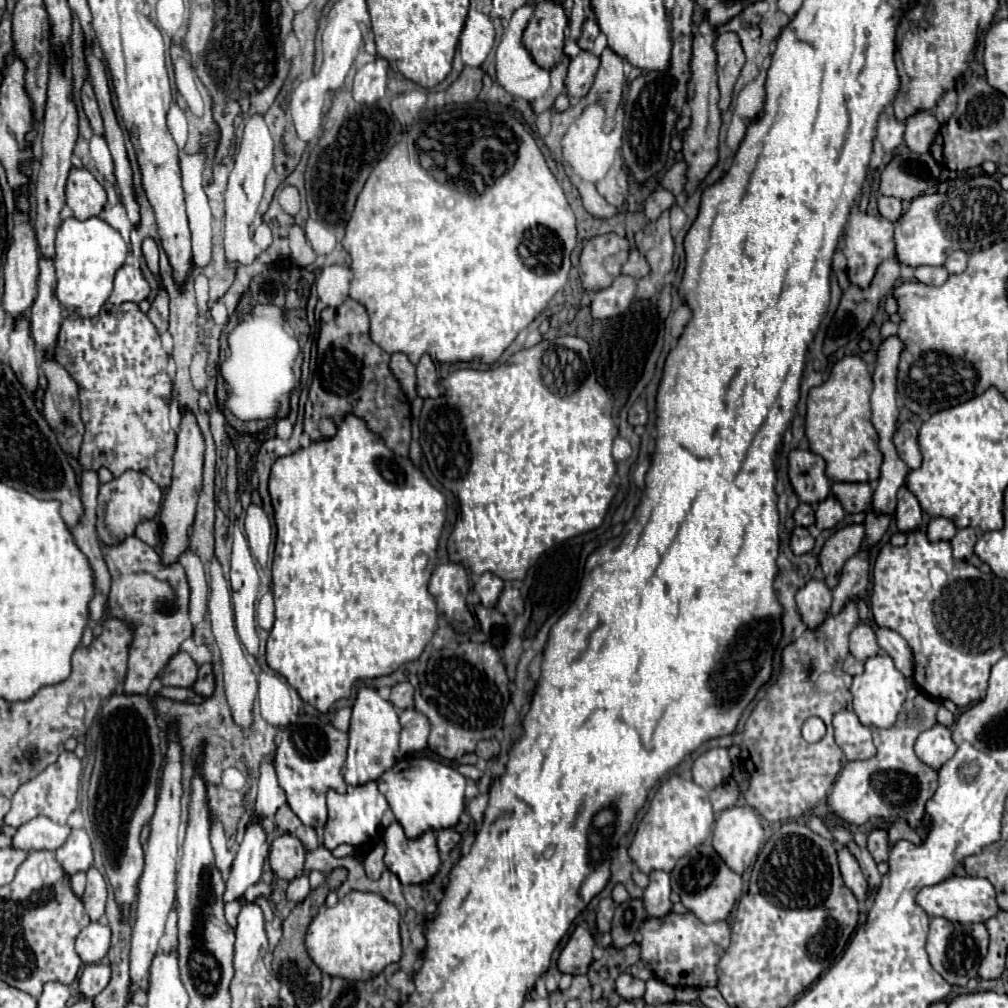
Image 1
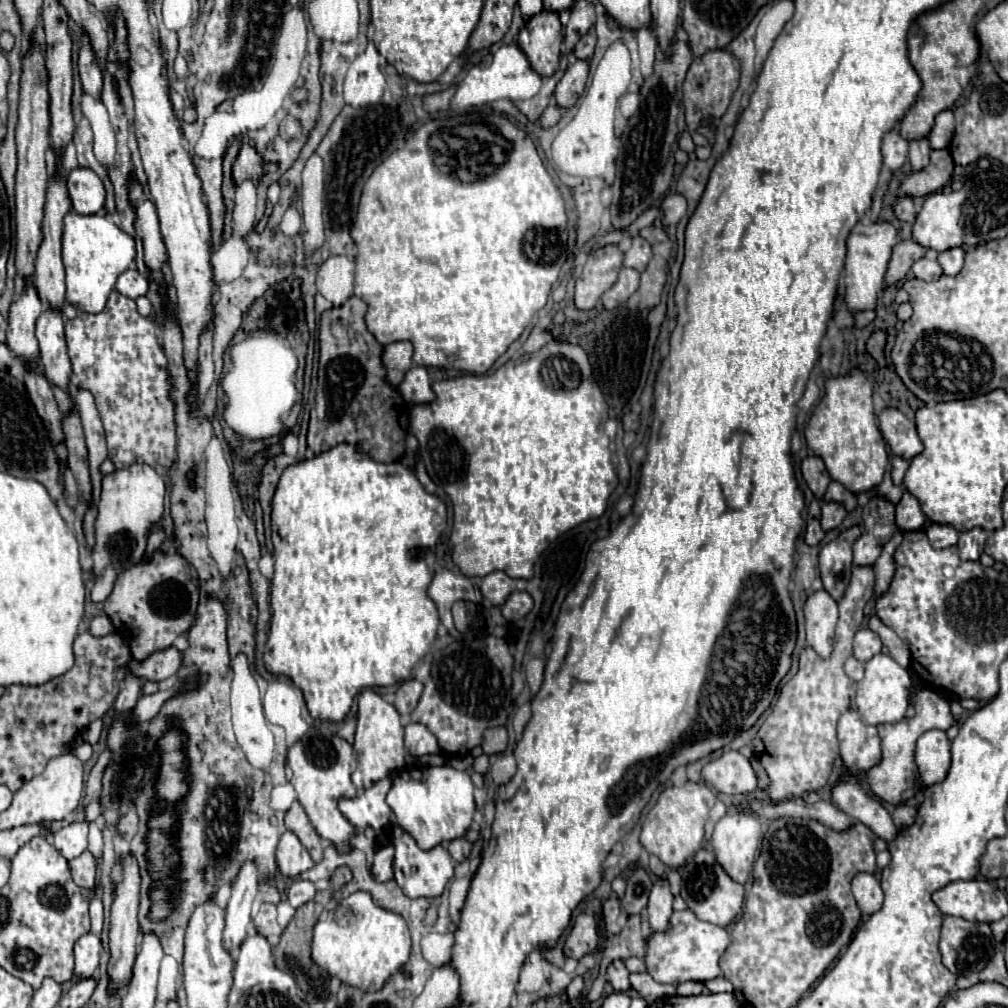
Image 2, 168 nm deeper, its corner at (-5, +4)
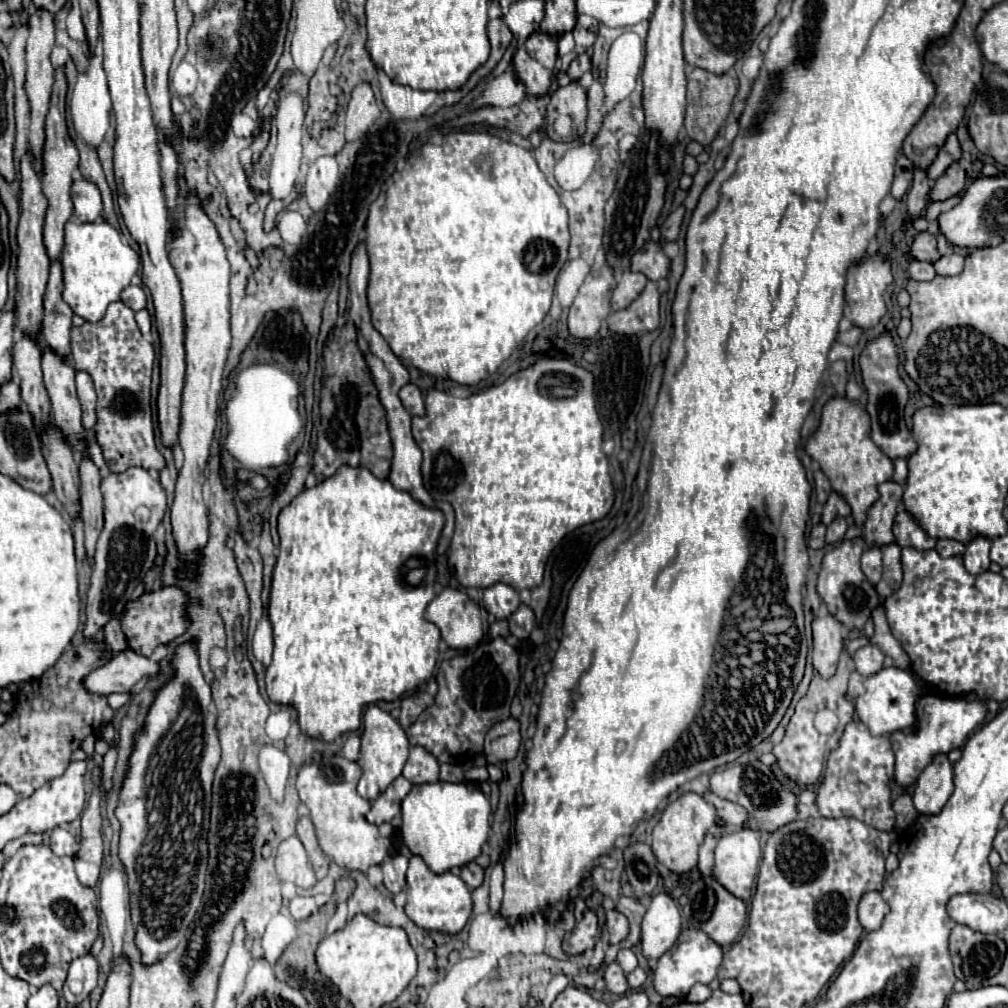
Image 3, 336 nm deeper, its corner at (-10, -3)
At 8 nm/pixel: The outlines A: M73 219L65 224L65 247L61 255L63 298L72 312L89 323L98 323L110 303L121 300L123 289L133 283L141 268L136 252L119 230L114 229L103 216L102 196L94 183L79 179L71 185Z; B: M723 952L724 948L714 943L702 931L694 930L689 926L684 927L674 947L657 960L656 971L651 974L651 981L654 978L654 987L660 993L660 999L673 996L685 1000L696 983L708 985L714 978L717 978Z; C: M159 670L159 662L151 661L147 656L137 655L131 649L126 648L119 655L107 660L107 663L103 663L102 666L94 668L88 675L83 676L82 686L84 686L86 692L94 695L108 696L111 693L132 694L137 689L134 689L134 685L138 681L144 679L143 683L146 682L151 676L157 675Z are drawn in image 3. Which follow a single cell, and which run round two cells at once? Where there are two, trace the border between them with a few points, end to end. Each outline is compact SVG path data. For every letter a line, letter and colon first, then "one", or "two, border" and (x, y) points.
A: two, border (73, 219), (81, 222), (101, 219)
B: one
C: one

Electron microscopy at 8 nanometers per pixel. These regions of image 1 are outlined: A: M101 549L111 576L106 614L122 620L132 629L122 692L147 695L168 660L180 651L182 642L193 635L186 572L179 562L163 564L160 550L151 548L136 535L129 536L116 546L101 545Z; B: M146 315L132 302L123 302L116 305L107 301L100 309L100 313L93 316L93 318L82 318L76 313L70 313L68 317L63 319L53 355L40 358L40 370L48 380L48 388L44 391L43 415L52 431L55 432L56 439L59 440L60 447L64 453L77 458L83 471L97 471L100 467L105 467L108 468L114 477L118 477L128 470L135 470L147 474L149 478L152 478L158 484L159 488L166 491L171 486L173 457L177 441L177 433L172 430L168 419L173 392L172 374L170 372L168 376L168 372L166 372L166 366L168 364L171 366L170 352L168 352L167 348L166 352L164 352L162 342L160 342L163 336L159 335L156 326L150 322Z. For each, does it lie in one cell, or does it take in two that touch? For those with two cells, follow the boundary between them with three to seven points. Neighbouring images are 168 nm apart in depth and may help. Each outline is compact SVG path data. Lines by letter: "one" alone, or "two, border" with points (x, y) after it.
A: one
B: two, border (53, 355), (78, 388), (80, 418), (84, 426), (78, 458)

